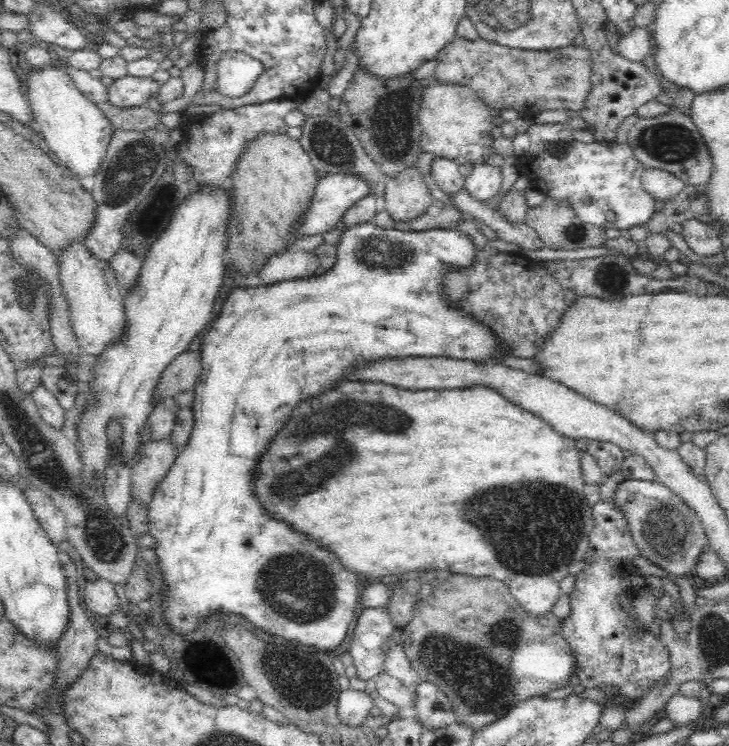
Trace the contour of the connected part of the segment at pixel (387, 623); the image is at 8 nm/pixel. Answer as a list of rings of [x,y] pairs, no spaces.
[[[366,608],[358,616],[349,653],[356,677],[364,683],[383,672],[394,631],[394,624],[384,608]]]

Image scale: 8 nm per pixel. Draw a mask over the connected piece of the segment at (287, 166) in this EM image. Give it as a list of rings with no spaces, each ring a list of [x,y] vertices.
[[[262,132],[250,144],[246,144],[235,160],[228,180],[230,216],[225,222],[226,261],[231,264],[234,272],[250,279],[270,255],[287,250],[288,240],[292,237],[289,232],[308,208],[319,181],[316,170],[299,140],[291,138],[286,132]]]

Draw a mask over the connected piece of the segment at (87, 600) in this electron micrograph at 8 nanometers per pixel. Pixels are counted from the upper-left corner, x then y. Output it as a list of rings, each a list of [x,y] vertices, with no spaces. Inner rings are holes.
[[[97,578],[84,586],[84,604],[88,613],[95,616],[110,616],[119,610],[120,600],[115,586],[106,580]]]

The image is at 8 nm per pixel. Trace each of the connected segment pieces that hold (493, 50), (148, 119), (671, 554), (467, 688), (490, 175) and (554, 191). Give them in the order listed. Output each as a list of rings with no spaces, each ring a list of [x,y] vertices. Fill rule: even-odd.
[[[454,35],[450,42],[436,54],[436,68],[434,77],[443,82],[456,82],[462,86],[472,88],[478,97],[489,109],[514,110],[519,117],[537,115],[538,112],[550,112],[550,110],[564,110],[564,112],[576,112],[584,108],[584,100],[590,92],[590,53],[585,46],[568,44],[554,51],[520,51],[518,48],[500,46],[488,42],[483,38],[468,40]]]
[[[102,102],[96,103],[96,107],[106,117],[114,131],[150,132],[159,124],[158,117],[155,115],[157,112],[150,109],[148,105],[120,109]]]
[[[625,479],[617,486],[613,503],[623,514],[640,557],[674,578],[693,576],[699,556],[709,548],[709,542],[702,521],[682,497],[660,482]]]
[[[452,574],[446,582],[435,586],[424,603],[415,604],[414,619],[411,621],[411,624],[408,624],[408,626],[404,628],[402,632],[402,643],[404,643],[406,655],[408,655],[408,659],[410,659],[412,666],[417,671],[419,678],[422,681],[434,684],[450,699],[457,723],[466,728],[474,728],[477,730],[502,718],[509,710],[516,708],[516,706],[518,706],[520,702],[524,702],[524,700],[546,696],[552,691],[564,690],[565,686],[569,684],[570,678],[575,674],[575,658],[572,647],[570,647],[569,642],[563,637],[562,629],[562,622],[560,622],[552,612],[542,619],[530,617],[512,597],[512,593],[510,593],[506,584],[503,584],[500,580],[491,577],[479,578],[471,575]],[[456,616],[474,616],[474,620],[468,620],[468,618],[466,618],[464,626],[460,626],[460,622],[456,620]]]
[[[476,164],[473,171],[465,178],[464,191],[468,197],[484,205],[491,204],[491,201],[498,196],[501,189],[501,169],[489,164]]]
[[[534,123],[526,131],[530,138],[530,145],[528,151],[522,158],[520,157],[520,164],[522,164],[521,175],[528,180],[530,188],[544,194],[550,201],[572,209],[583,223],[604,230],[618,228],[618,230],[628,231],[628,228],[650,220],[656,212],[654,210],[656,201],[642,189],[641,176],[645,167],[634,160],[630,147],[626,143],[616,144],[612,148],[595,143],[582,143],[574,140],[573,132],[575,130],[565,123],[544,125]]]

